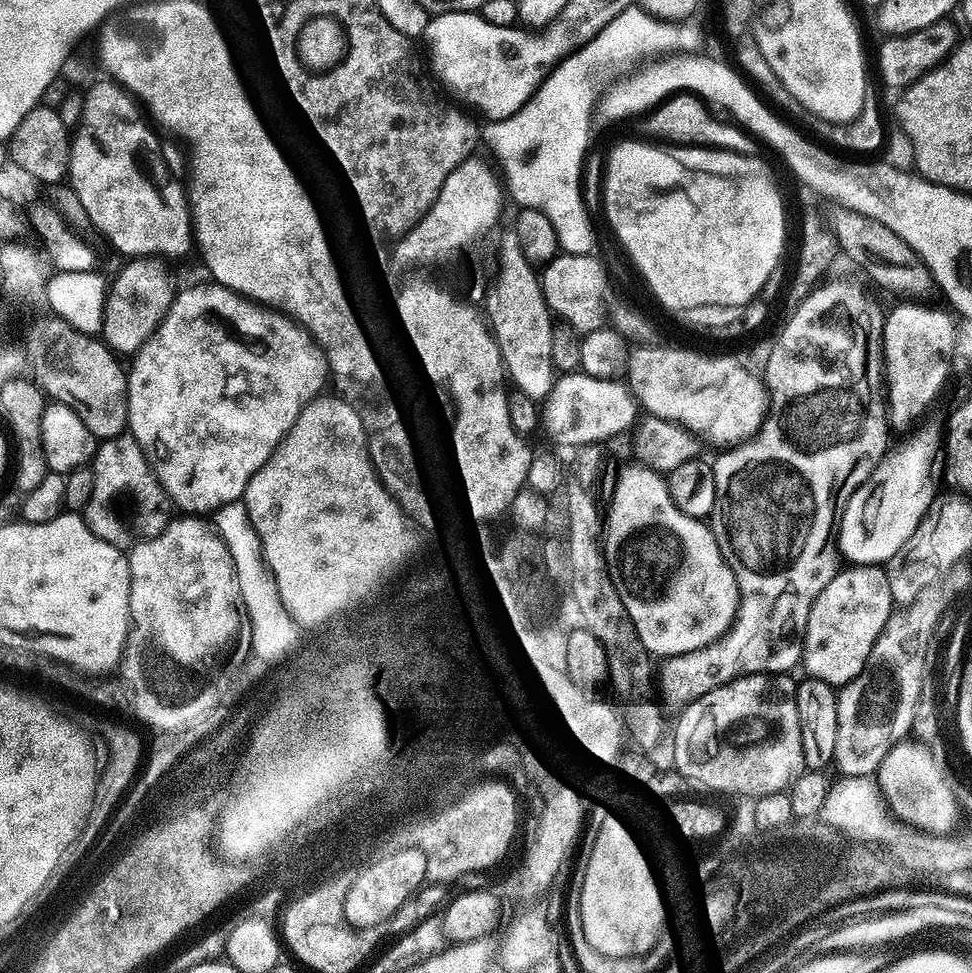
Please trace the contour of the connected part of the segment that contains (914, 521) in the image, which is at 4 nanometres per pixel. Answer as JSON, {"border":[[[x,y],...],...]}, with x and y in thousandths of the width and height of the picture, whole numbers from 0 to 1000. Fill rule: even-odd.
{"border":[[[959,444],[938,448],[927,460],[919,459],[890,497],[872,513],[864,533],[862,562],[869,577],[881,582],[905,582],[917,571],[925,572],[941,543],[956,529],[955,521],[963,510],[959,480],[969,452]]]}

